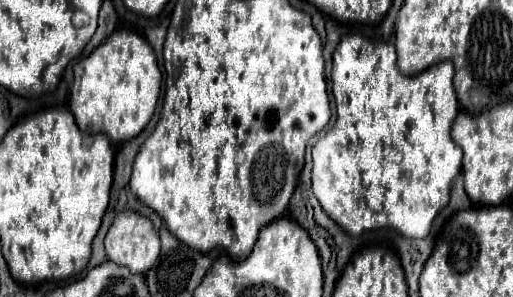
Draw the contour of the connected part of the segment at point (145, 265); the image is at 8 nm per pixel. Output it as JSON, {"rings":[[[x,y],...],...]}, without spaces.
{"rings":[[[131,210],[115,216],[105,238],[107,258],[141,276],[145,276],[159,258],[159,246],[159,234],[151,220]]]}

